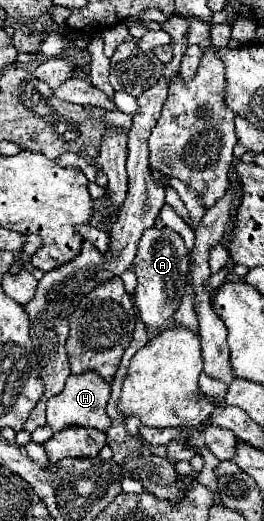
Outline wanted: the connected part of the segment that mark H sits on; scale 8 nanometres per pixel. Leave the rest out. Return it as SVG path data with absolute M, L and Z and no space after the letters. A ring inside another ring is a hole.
M94 370L72 374L66 380L66 388L54 398L48 398L46 420L54 432L66 426L86 426L86 428L96 428L96 430L106 432L110 426L110 418L106 414L108 398L110 398L110 382L106 382L100 374L94 374Z

